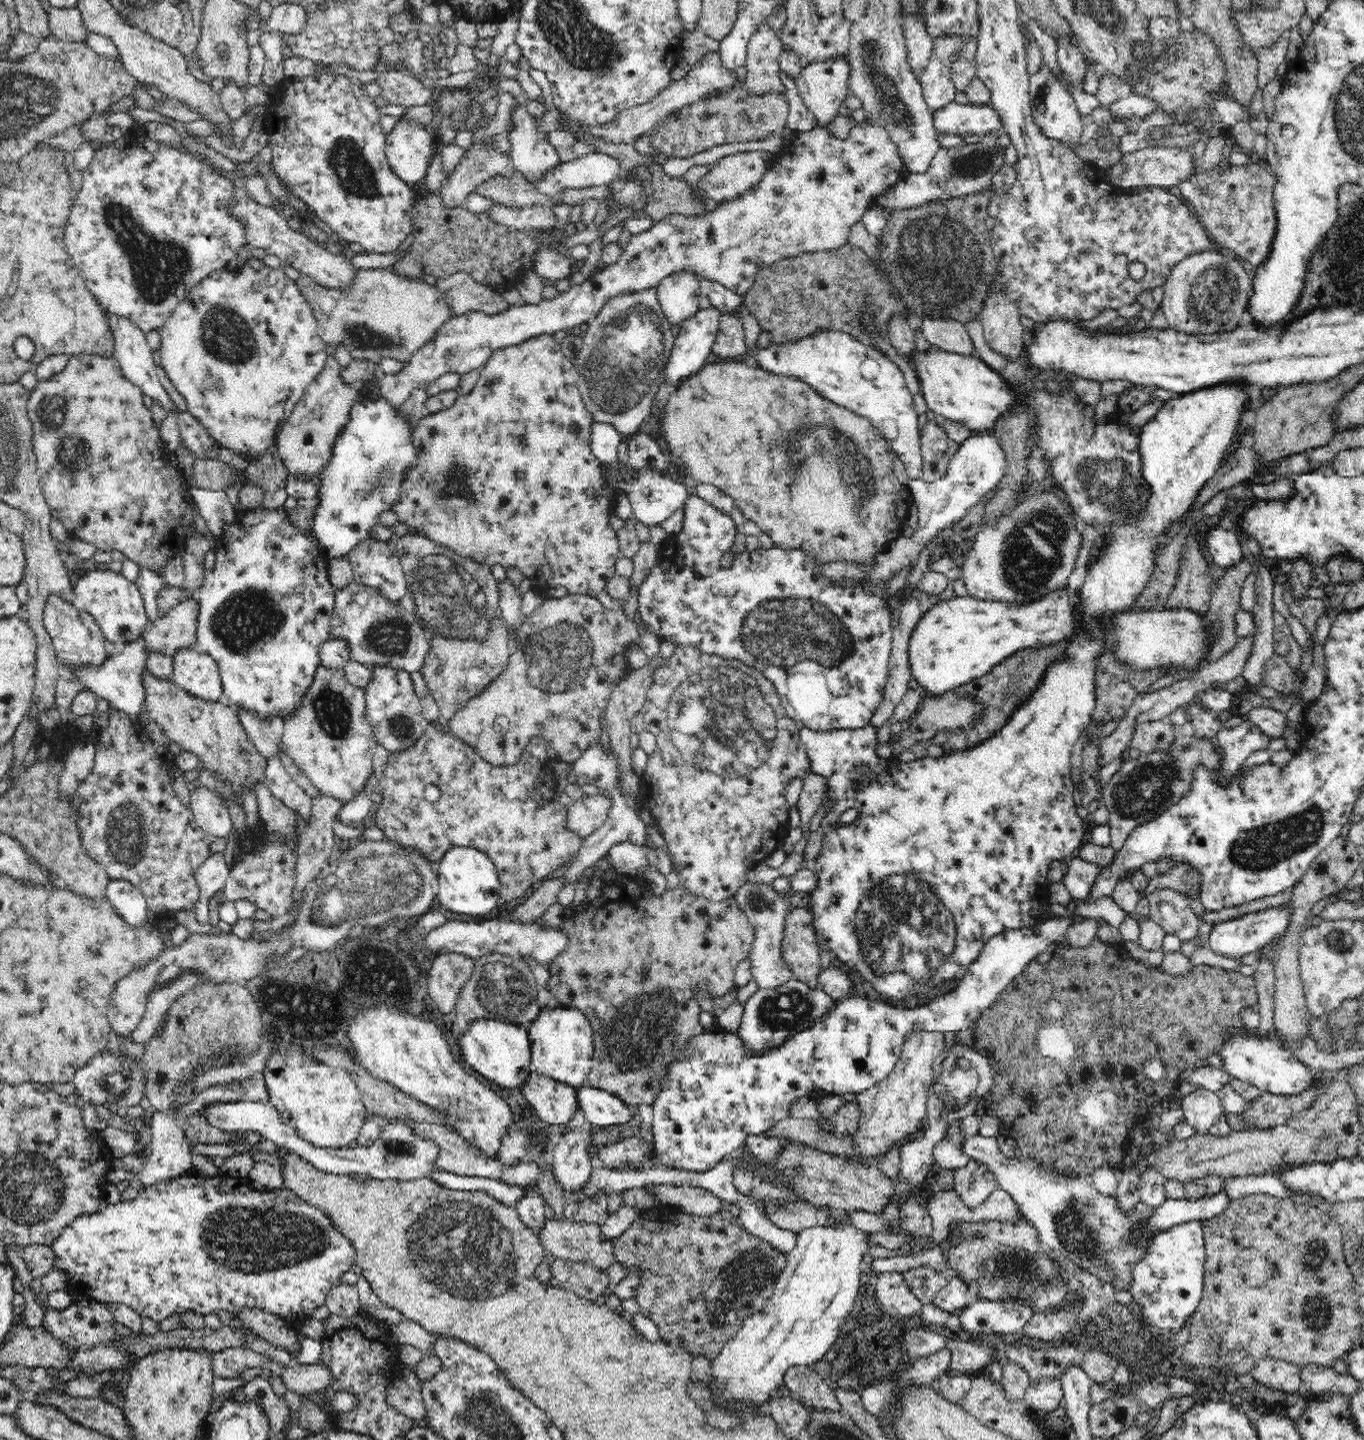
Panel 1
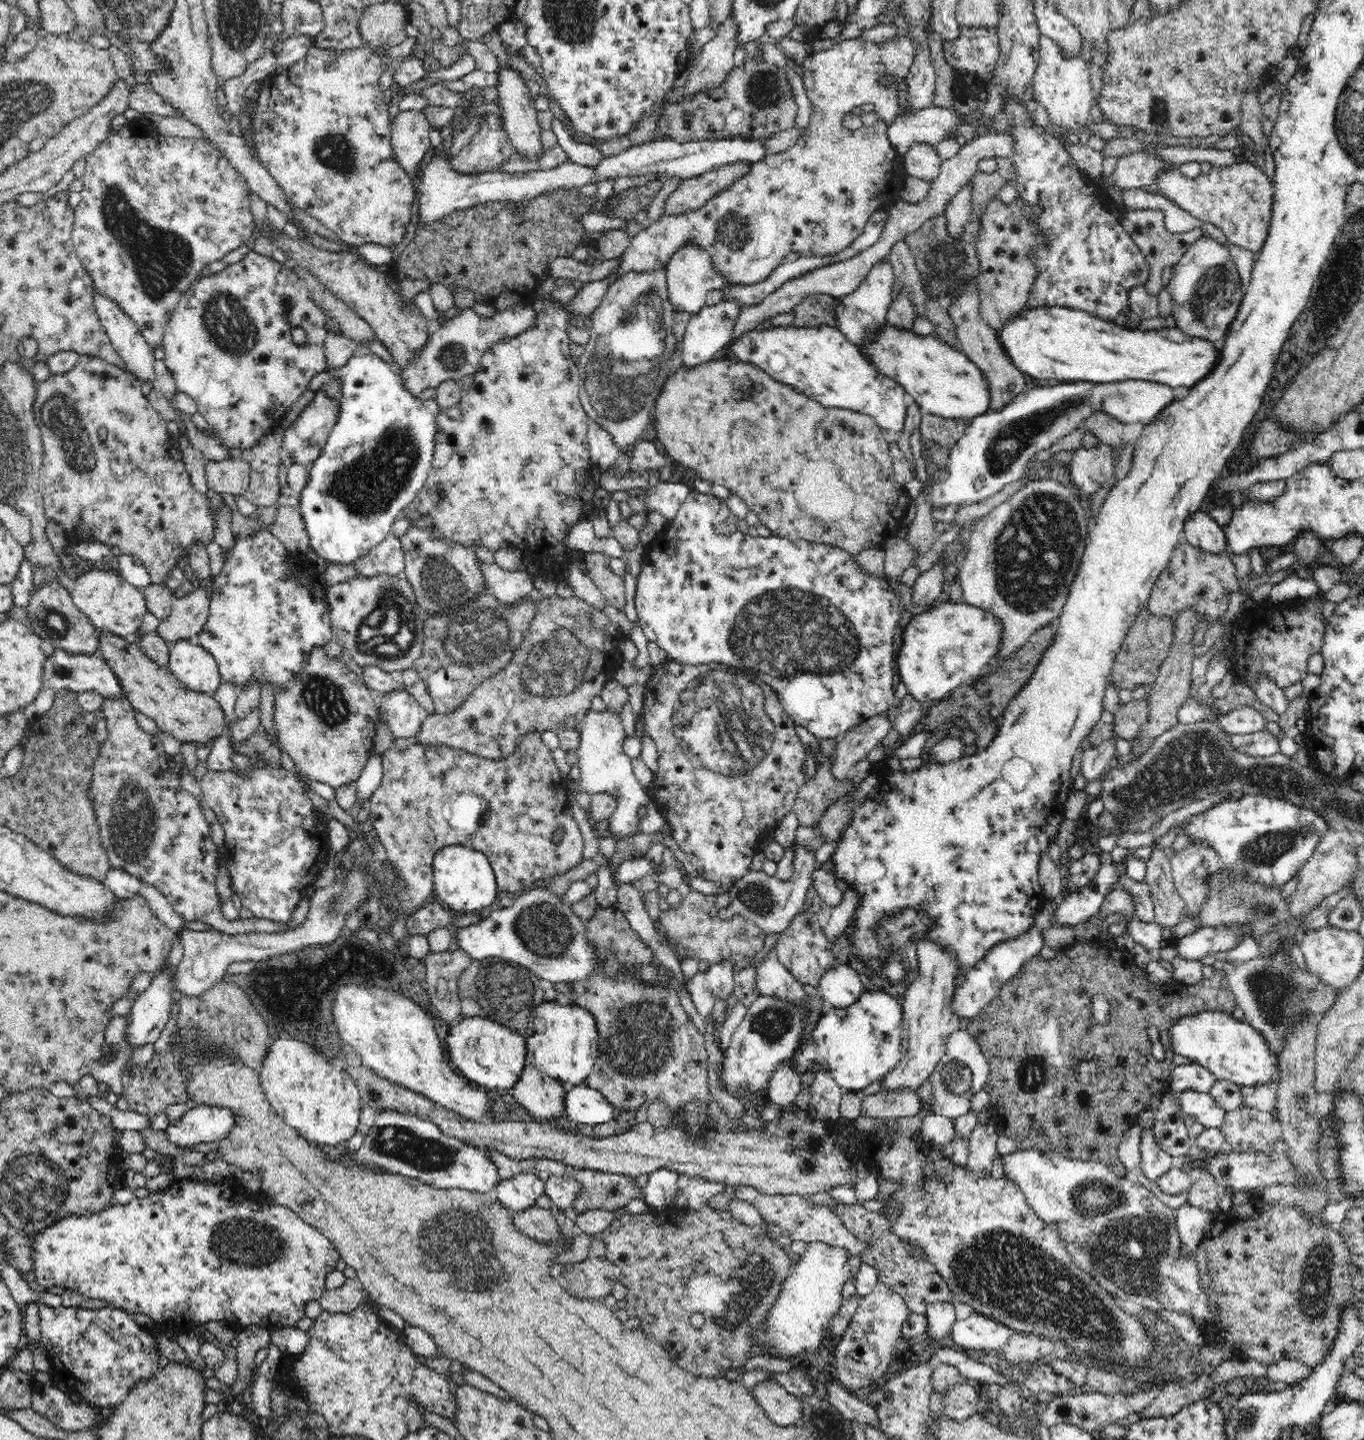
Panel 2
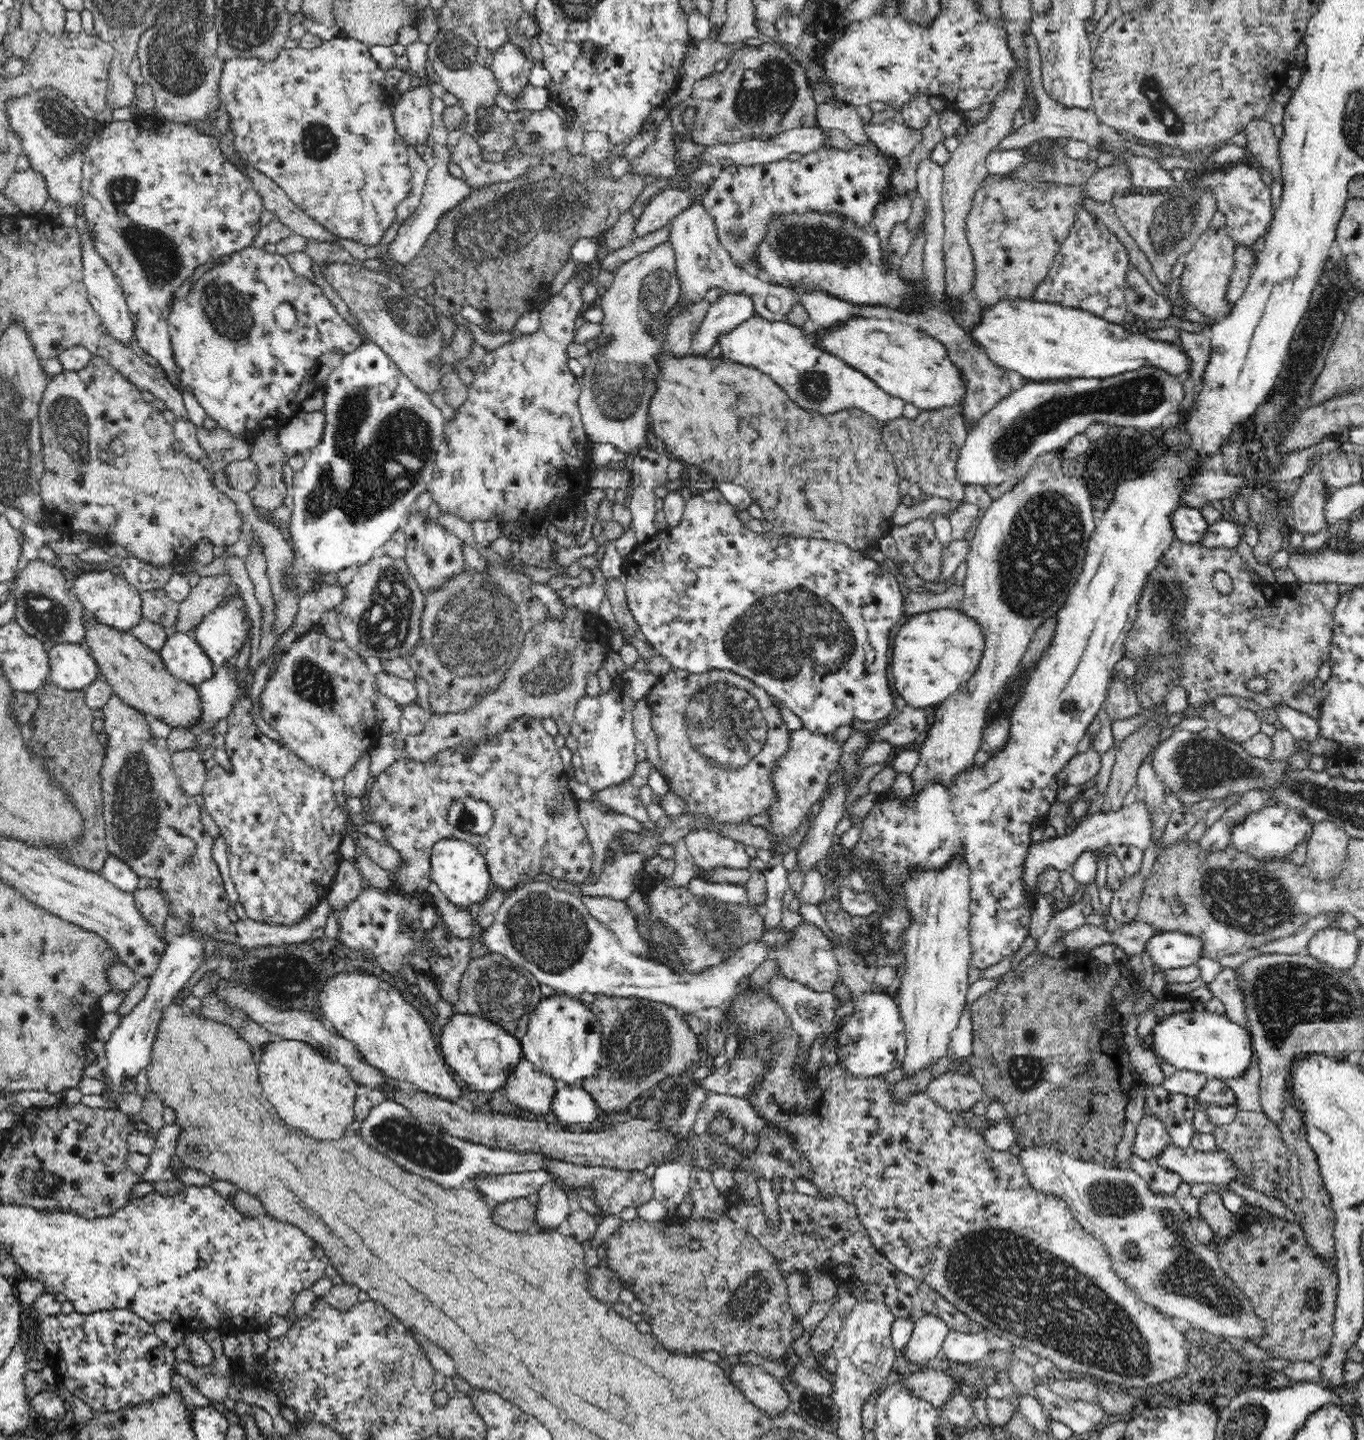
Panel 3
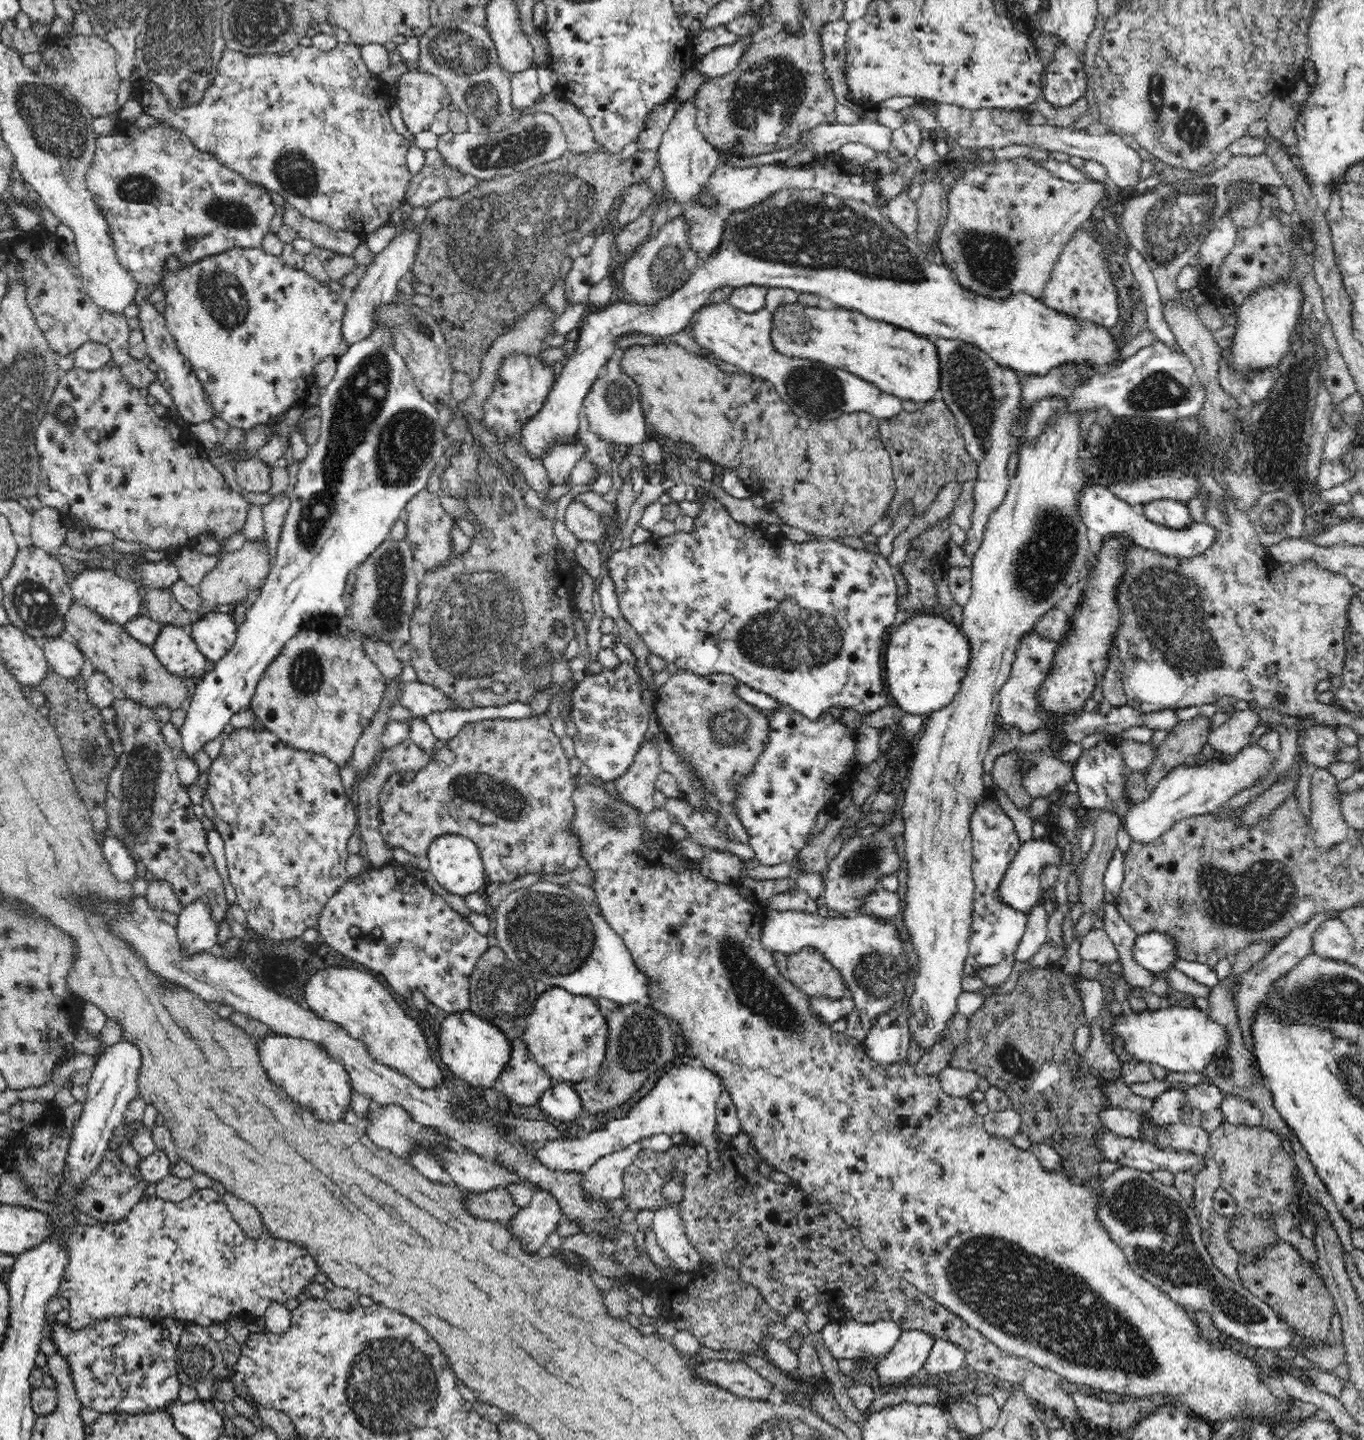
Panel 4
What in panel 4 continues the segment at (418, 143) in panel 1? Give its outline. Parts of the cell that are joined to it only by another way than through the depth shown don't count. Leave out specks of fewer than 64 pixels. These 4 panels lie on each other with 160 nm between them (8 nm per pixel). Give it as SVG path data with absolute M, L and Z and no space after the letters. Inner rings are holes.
M414 64L410 66L410 70L406 74L400 76L400 80L396 85L398 98L395 103L401 111L409 132L416 134L423 130L428 130L436 114L448 103L443 83L434 74L419 72L416 64Z

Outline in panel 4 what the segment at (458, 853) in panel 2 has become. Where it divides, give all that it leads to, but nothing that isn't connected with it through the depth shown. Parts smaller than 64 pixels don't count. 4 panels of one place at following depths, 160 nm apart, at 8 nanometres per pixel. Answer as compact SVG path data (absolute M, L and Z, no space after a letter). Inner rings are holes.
M445 834L436 838L427 850L425 862L442 888L463 898L472 892L482 892L484 880L488 881L478 845L464 835Z

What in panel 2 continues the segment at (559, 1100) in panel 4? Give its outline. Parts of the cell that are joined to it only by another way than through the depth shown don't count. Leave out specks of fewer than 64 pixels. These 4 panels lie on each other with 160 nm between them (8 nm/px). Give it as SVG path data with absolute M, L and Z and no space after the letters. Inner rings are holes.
M585 1084L568 1088L564 1099L565 1116L568 1121L590 1124L607 1130L613 1125L612 1106L600 1090Z

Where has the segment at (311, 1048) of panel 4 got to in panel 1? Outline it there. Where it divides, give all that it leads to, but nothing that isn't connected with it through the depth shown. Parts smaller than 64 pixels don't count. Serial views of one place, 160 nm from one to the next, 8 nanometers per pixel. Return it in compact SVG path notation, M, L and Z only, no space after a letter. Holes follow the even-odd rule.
M290 1044L288 1054L280 1048L280 1054L267 1057L266 1061L267 1067L264 1068L263 1074L270 1095L269 1103L278 1109L282 1120L292 1126L300 1138L316 1148L334 1149L349 1148L350 1143L359 1138L370 1113L362 1104L360 1091L345 1069L319 1064L293 1044Z

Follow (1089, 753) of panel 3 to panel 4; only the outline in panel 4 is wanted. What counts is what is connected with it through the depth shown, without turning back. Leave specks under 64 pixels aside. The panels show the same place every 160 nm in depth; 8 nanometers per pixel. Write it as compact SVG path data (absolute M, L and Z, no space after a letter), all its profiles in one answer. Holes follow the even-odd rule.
M1034 751L1029 754L1031 769L1023 778L1023 787L1032 799L1048 797L1056 788L1072 780L1075 762L1064 764L1048 752Z

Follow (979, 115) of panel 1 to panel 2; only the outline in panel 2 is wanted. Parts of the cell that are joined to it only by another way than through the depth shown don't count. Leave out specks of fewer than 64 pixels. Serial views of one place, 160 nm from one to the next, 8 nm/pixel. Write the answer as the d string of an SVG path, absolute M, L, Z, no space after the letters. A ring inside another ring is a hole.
M932 106L888 122L887 135L897 154L904 156L918 142L935 146L941 140L954 138L960 124L954 109Z

